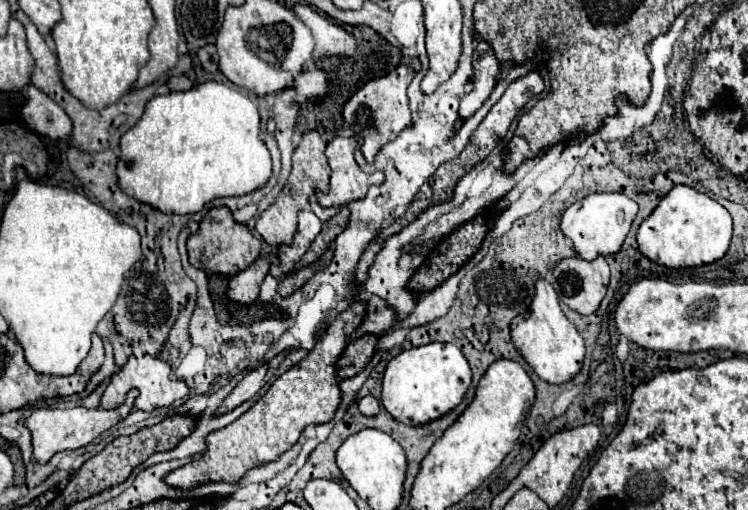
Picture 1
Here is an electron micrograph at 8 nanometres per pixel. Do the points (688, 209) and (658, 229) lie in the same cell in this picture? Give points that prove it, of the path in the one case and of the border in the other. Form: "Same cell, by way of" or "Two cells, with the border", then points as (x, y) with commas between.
Same cell, by way of (677, 223)

